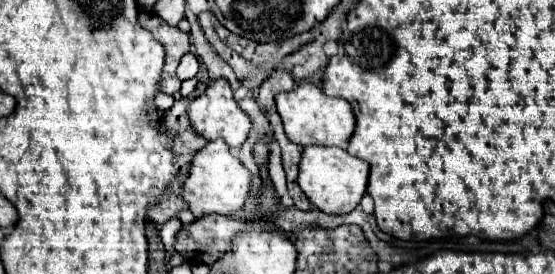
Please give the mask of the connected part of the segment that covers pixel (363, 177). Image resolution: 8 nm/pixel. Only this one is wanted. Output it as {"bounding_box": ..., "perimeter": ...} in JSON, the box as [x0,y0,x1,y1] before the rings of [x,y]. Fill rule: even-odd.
{"bounding_box":[298,146,370,214],"perimeter":[[[306,146],[300,158],[298,184],[308,196],[312,206],[326,214],[346,214],[360,204],[360,198],[366,192],[366,182],[370,174],[368,162],[350,156],[342,148],[328,146]]]}

